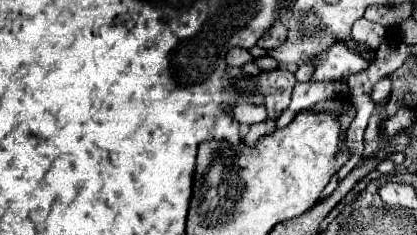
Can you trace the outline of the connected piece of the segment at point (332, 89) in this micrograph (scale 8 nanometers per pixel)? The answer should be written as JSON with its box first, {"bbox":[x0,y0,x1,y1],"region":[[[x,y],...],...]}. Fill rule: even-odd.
{"bbox":[277,81,349,127],"region":[[[307,81],[307,83],[295,83],[293,87],[293,97],[291,97],[291,105],[285,109],[285,113],[277,119],[277,127],[285,127],[289,125],[289,121],[303,109],[315,105],[323,99],[329,99],[329,97],[337,97],[337,95],[343,95],[347,97],[349,93],[349,87],[347,83],[343,81],[337,81],[337,83],[315,83],[315,81]]]}

